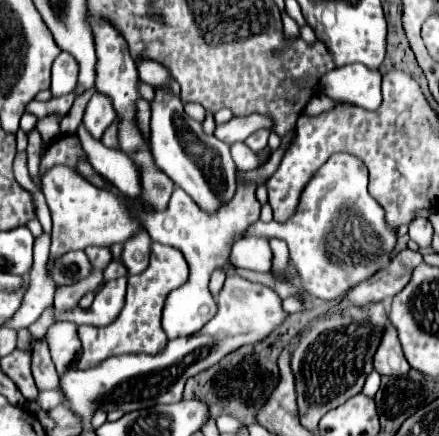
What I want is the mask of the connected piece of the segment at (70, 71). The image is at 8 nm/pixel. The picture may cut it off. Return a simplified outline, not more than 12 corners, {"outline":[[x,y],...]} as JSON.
{"outline":[[62,51],[52,65],[52,97],[72,93],[78,63]]}

